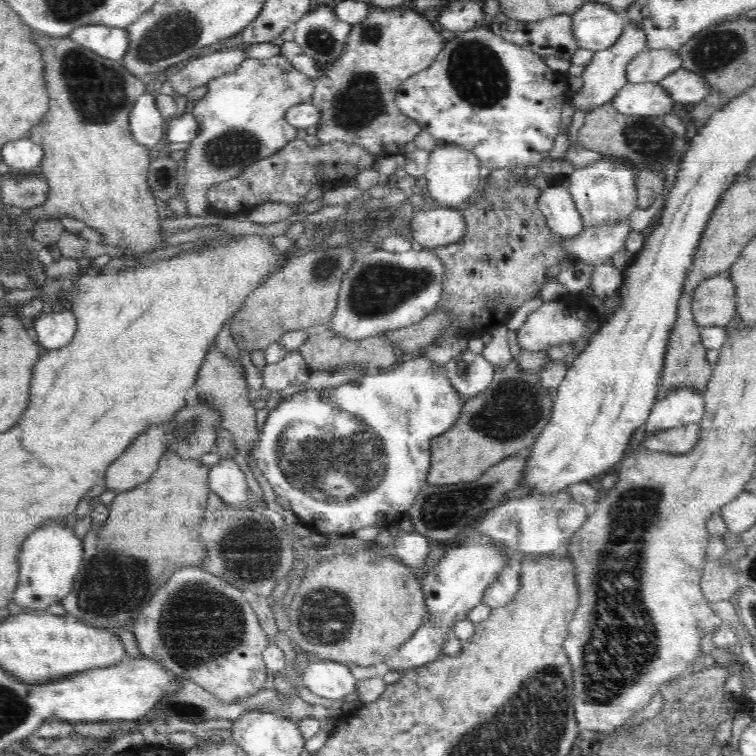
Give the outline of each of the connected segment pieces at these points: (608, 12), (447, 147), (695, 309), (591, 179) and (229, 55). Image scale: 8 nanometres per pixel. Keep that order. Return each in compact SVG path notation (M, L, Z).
M593 1L586 2L570 16L578 46L594 53L610 48L629 24L624 13Z
M438 143L430 152L423 186L438 204L462 208L472 194L483 188L479 164L479 158L474 153L451 143Z
M728 273L702 281L693 292L691 311L701 327L729 327L737 313L736 285Z
M608 156L574 170L569 176L569 191L584 228L621 221L637 209L636 171L627 162Z
M243 46L232 50L222 50L190 60L178 74L170 76L170 92L182 101L188 92L198 86L207 85L213 78L227 72L236 71L236 68L248 60Z

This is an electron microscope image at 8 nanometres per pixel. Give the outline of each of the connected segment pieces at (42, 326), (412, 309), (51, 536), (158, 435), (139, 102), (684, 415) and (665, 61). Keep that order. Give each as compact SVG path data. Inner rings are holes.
M72 311L42 313L36 316L34 329L37 332L38 344L48 350L66 346L76 334L76 317Z
M381 248L356 258L352 265L342 278L336 310L328 322L334 333L350 340L373 337L420 322L437 309L445 267L434 249L393 253Z
M48 522L40 526L22 542L22 550L18 554L20 562L20 582L16 585L13 600L19 606L28 606L34 610L46 610L48 606L60 606L70 594L74 579L80 568L84 550L84 541L76 536L71 528L58 522Z
M154 425L145 430L145 433L138 435L130 445L129 449L126 449L126 454L122 454L122 458L118 458L110 470L106 472L105 485L106 489L112 489L117 494L122 492L128 492L135 486L142 485L147 482L152 474L158 469L160 459L166 450L165 440L165 427L162 425Z
M144 93L136 99L129 116L129 128L134 141L151 149L158 142L163 142L166 123L158 111L154 94Z
M689 388L667 391L662 400L654 403L645 422L645 432L650 436L677 426L700 423L704 416L703 394Z
M646 48L628 64L626 79L632 84L658 83L680 68L683 68L682 60L677 50Z

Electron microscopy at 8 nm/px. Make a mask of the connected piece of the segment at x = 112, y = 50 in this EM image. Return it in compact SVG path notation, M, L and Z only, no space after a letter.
M85 25L75 29L69 37L95 54L112 60L123 58L130 46L126 29L105 25Z

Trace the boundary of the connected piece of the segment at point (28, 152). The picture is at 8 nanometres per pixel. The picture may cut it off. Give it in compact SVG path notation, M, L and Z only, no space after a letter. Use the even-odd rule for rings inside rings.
M28 137L6 143L1 153L2 160L12 169L31 170L39 166L44 158L42 147Z

